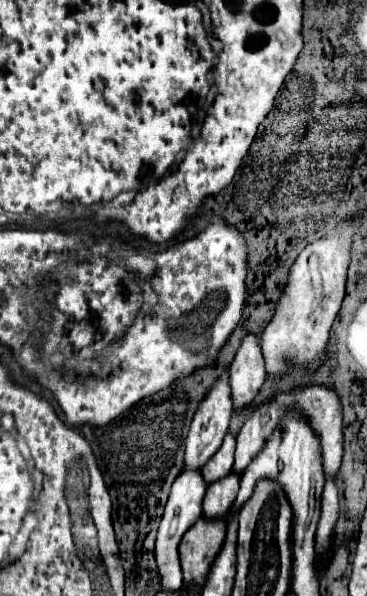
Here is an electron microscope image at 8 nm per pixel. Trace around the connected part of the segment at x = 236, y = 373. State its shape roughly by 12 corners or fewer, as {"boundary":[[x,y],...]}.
{"boundary":[[258,334],[230,364],[234,406],[250,406],[264,378]]}

